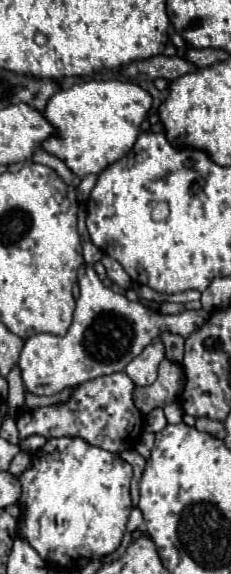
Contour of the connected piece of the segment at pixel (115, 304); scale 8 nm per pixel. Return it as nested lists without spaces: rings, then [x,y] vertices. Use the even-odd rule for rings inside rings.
[[[86,264],[78,268],[78,286],[80,298],[76,300],[74,320],[66,336],[58,338],[52,334],[34,334],[24,342],[18,366],[22,370],[24,384],[32,394],[50,396],[68,386],[76,386],[98,376],[122,372],[126,364],[132,362],[162,332],[188,338],[208,318],[208,312],[204,310],[162,314],[142,306],[140,302],[130,302],[126,296],[106,288],[94,268]]]

